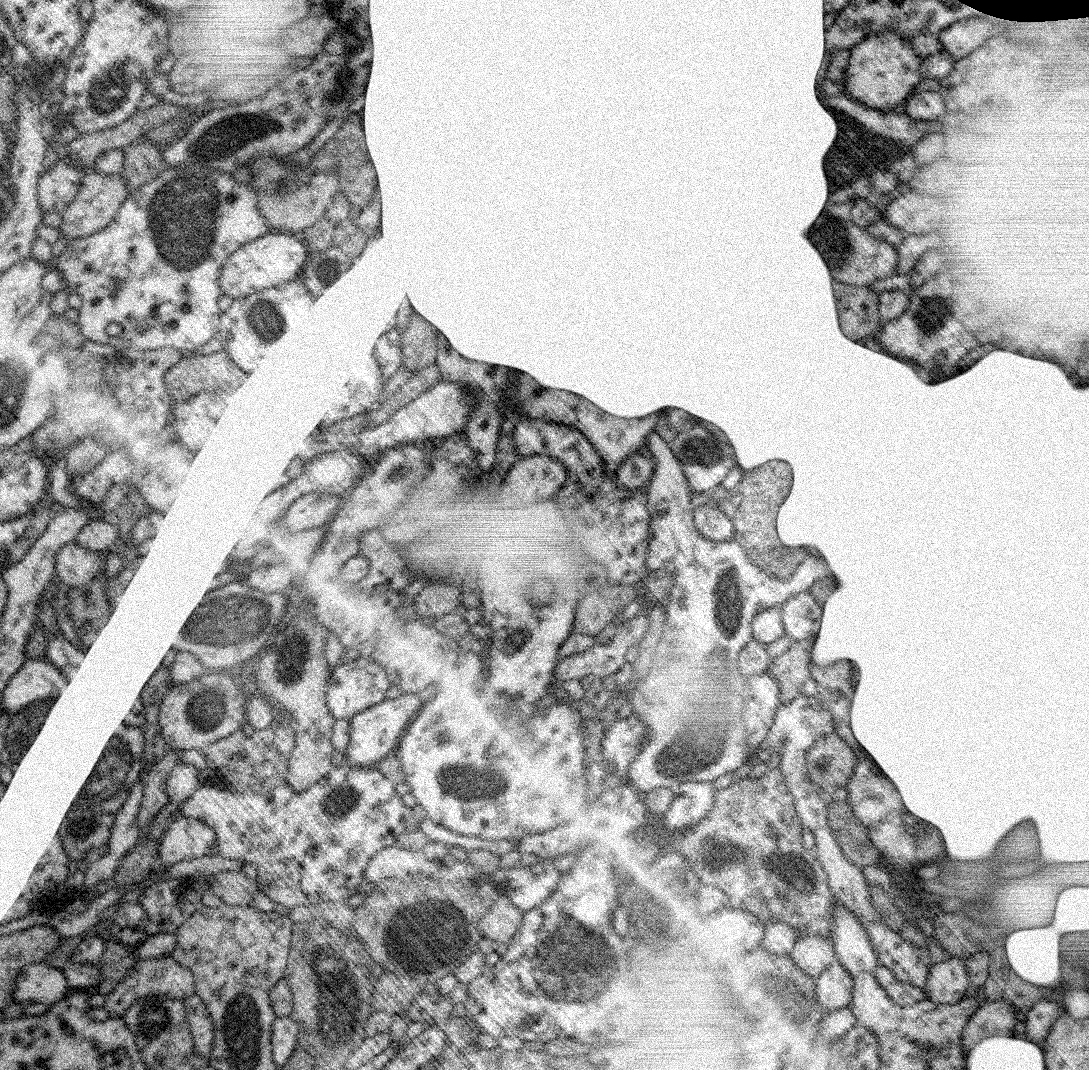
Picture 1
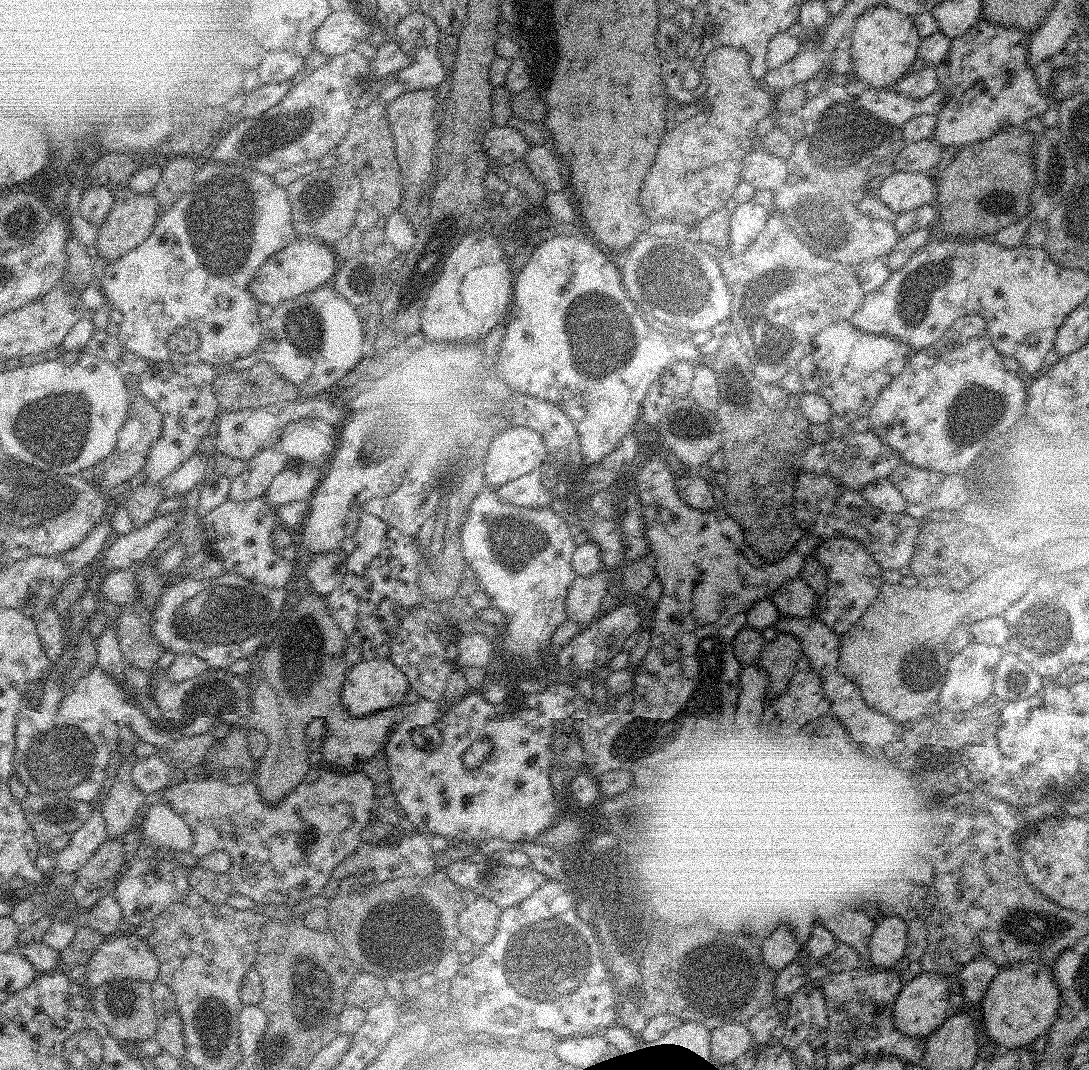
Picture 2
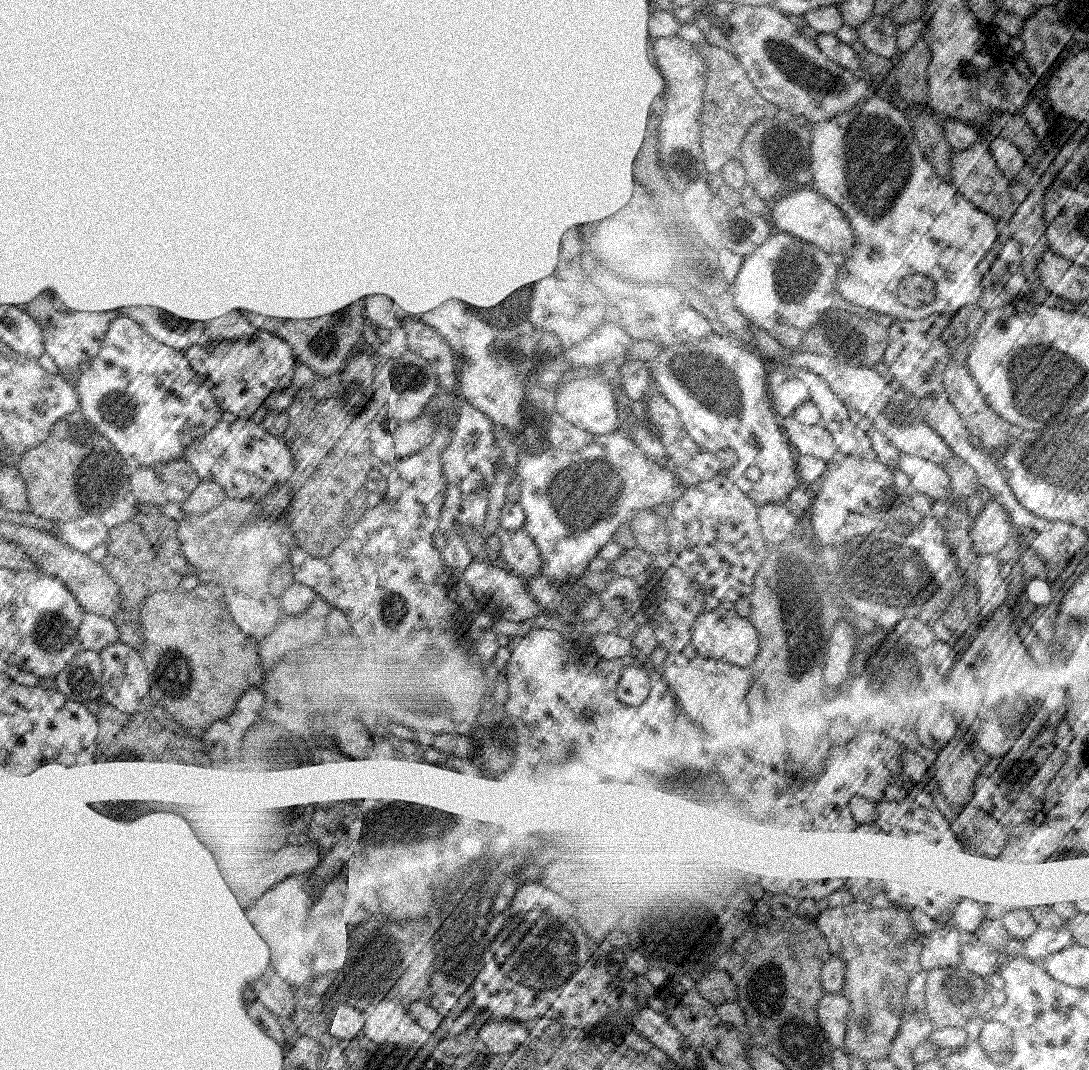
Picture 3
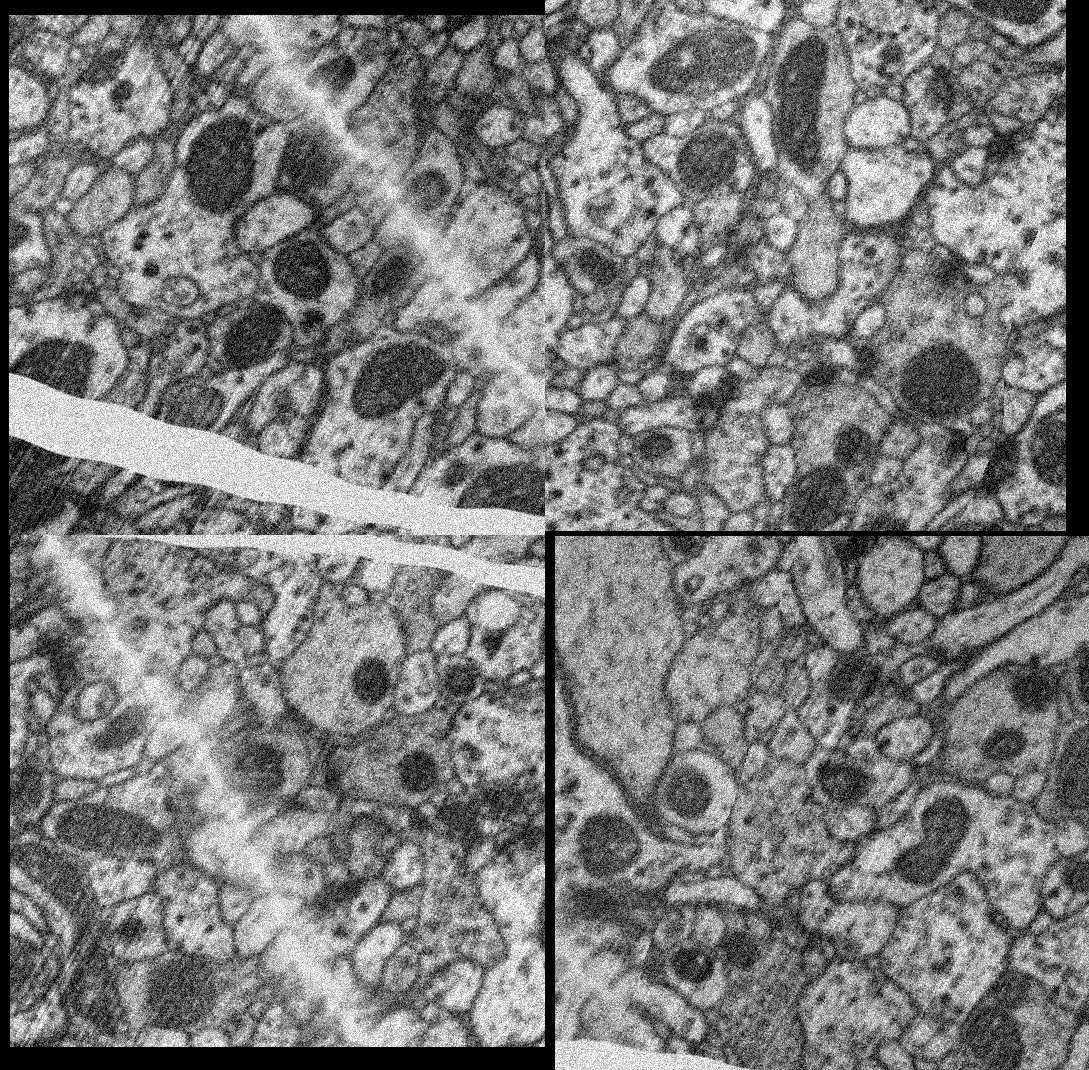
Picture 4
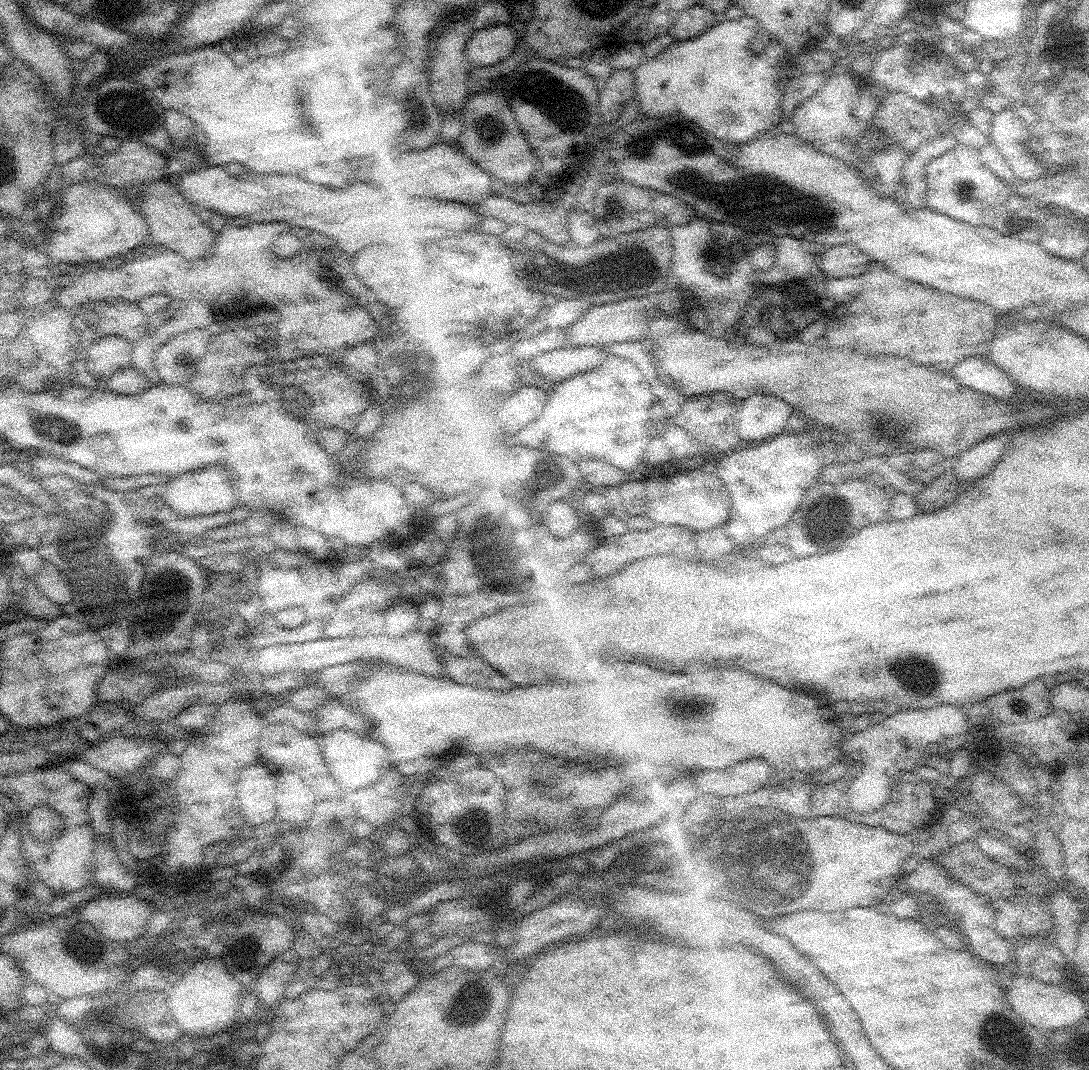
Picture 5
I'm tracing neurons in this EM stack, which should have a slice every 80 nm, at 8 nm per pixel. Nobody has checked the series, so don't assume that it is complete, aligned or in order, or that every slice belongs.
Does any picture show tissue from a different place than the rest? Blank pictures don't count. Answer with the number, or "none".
5

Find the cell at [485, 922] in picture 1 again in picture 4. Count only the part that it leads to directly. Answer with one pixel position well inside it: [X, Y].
[1010, 407]

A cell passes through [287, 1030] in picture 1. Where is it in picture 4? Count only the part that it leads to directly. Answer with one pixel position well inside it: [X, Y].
[778, 465]

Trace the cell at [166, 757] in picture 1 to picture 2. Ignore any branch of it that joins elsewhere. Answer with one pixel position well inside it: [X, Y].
[124, 803]

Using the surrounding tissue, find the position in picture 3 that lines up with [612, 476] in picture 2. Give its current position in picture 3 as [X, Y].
[488, 430]

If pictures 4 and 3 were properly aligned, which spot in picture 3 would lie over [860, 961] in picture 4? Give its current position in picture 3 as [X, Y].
[231, 409]

